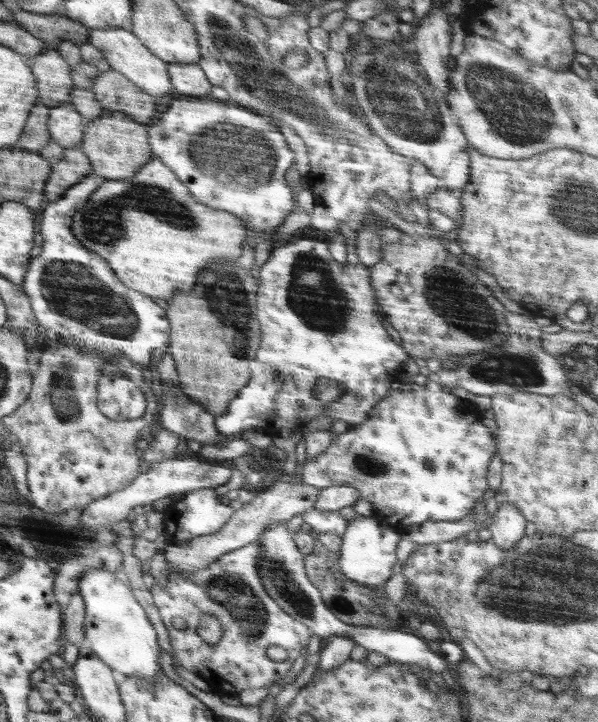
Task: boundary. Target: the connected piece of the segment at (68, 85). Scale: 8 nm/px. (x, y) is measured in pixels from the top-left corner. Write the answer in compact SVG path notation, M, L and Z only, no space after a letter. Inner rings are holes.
M55 48L42 51L40 55L28 58L32 75L36 77L39 102L47 107L69 102L70 90L75 87L71 66Z

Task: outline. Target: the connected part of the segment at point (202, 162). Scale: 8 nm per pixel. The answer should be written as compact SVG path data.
M178 98L169 102L174 104L166 104L170 108L160 111L155 121L146 128L153 156L162 160L176 174L197 202L216 210L232 212L232 215L246 221L248 228L260 238L272 236L297 205L295 191L287 183L295 164L294 152L280 133L279 124L272 124L274 120L270 120L270 117L258 116L250 109L226 104L226 101Z

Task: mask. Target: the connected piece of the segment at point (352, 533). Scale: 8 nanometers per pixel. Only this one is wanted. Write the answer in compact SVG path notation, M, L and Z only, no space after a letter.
M375 515L356 516L354 520L348 521L346 529L345 534L341 537L341 549L338 551L340 572L360 586L376 588L378 585L384 585L392 576L392 570L397 561L396 549L401 540L400 534L382 523Z

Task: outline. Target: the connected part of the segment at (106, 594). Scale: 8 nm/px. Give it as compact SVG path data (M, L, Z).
M94 570L80 576L77 592L85 604L84 638L94 656L126 677L154 679L163 674L156 631L138 604L130 586L116 580L114 574Z

